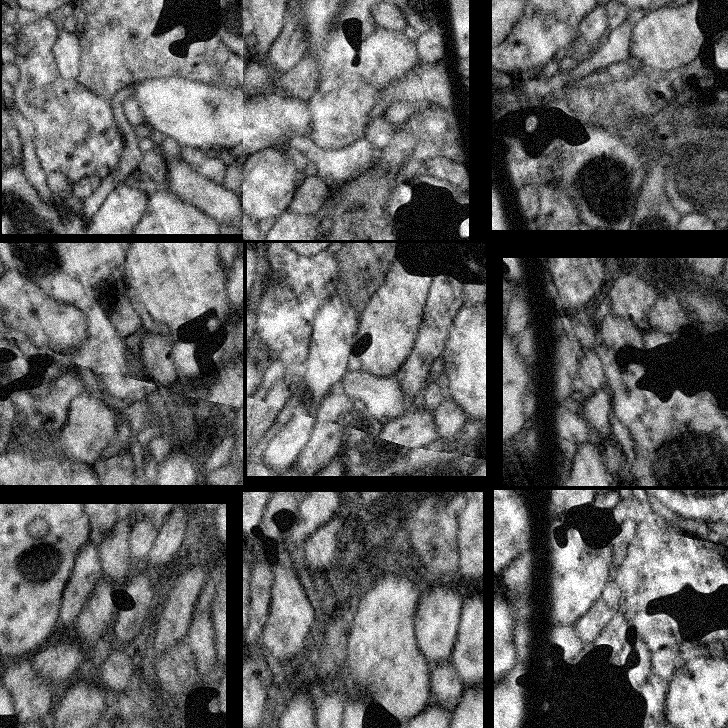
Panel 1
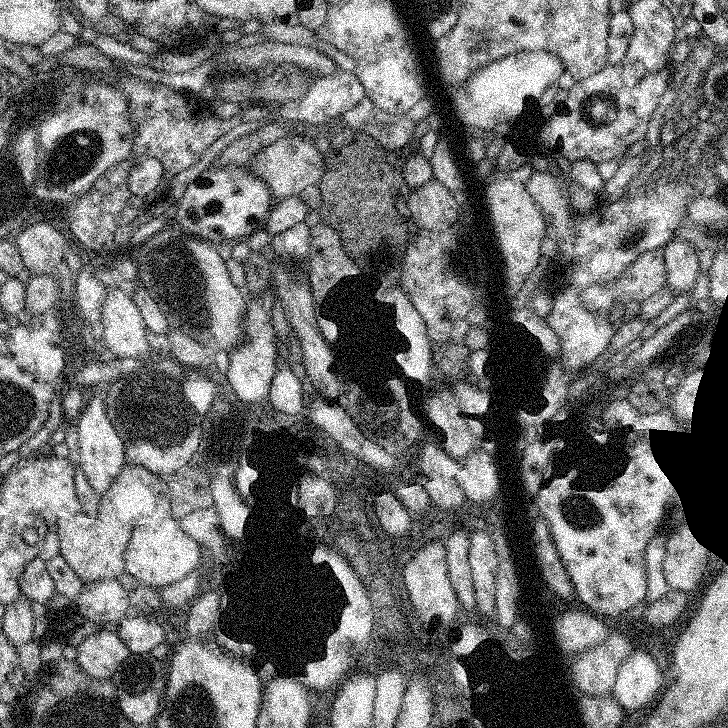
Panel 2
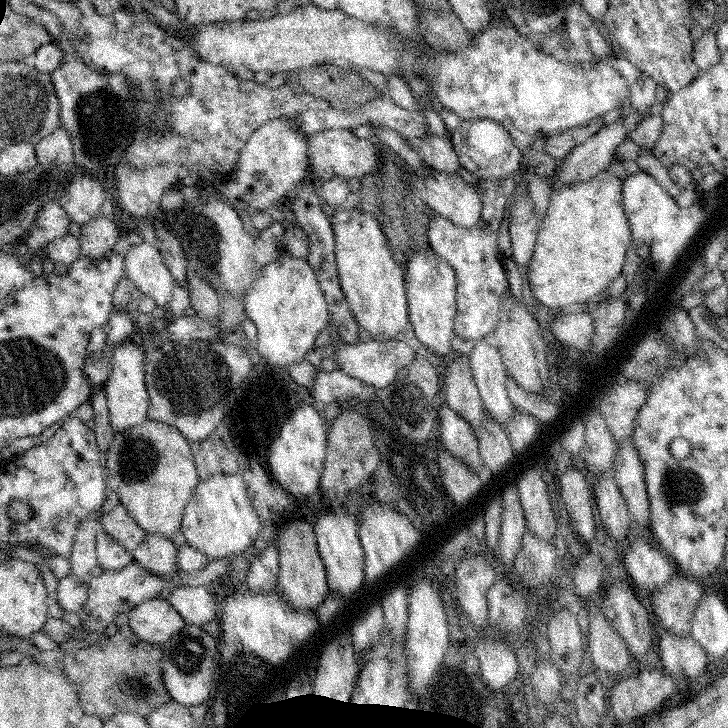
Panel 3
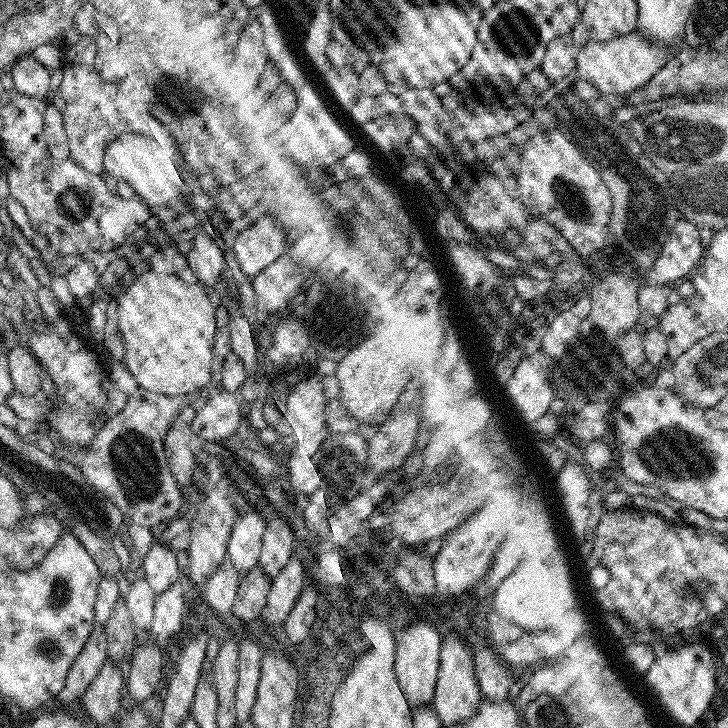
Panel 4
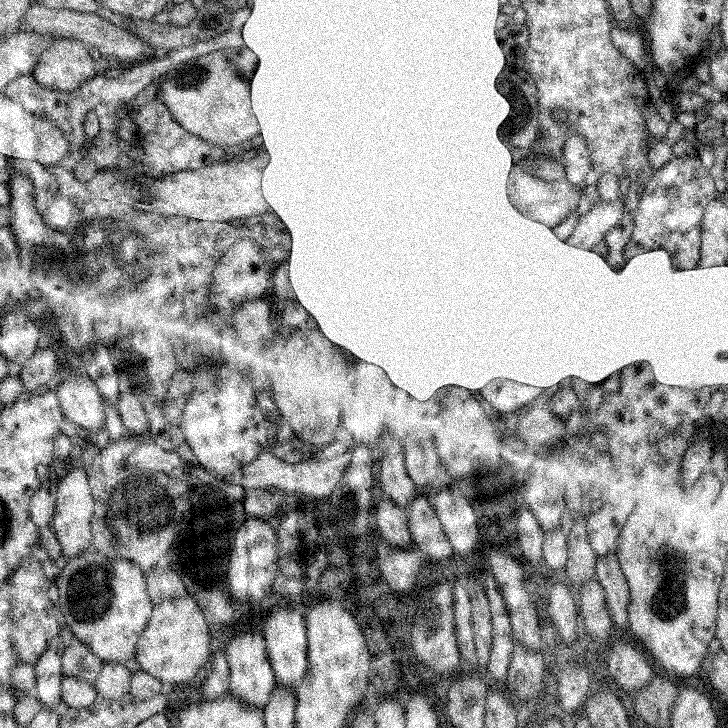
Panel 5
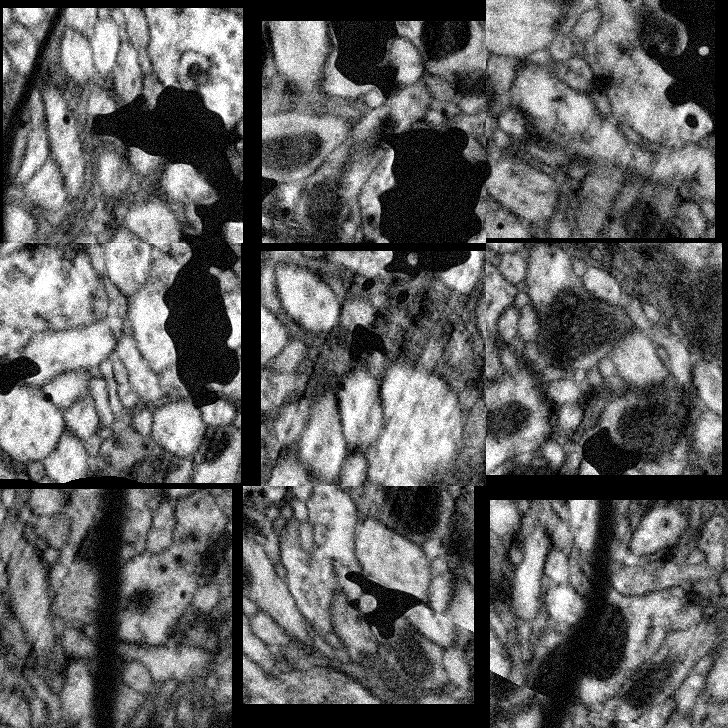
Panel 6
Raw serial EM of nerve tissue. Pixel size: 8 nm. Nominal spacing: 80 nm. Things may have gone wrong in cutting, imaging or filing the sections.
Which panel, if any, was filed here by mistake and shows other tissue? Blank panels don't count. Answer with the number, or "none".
none

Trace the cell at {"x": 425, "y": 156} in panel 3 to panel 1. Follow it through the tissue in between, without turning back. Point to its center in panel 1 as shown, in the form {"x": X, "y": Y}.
{"x": 312, "y": 194}

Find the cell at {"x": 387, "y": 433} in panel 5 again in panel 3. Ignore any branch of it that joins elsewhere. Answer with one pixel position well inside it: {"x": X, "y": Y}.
{"x": 462, "y": 396}

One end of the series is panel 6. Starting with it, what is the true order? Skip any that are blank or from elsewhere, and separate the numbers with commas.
6, 4, 2, 1, 3, 5

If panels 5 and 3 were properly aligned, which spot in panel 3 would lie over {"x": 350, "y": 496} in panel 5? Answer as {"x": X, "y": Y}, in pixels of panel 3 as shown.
{"x": 411, "y": 385}

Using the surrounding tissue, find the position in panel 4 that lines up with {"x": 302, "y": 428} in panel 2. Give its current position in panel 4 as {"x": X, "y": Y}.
{"x": 424, "y": 480}

